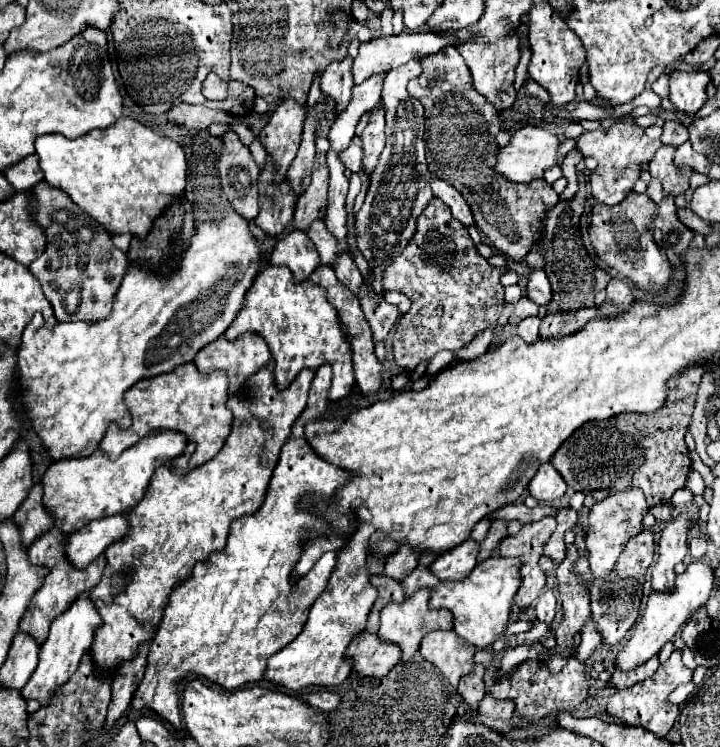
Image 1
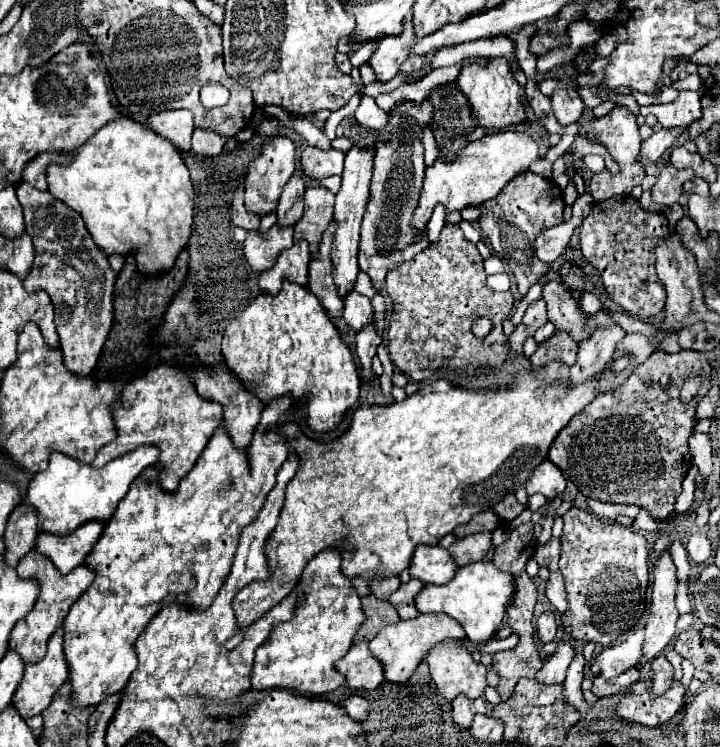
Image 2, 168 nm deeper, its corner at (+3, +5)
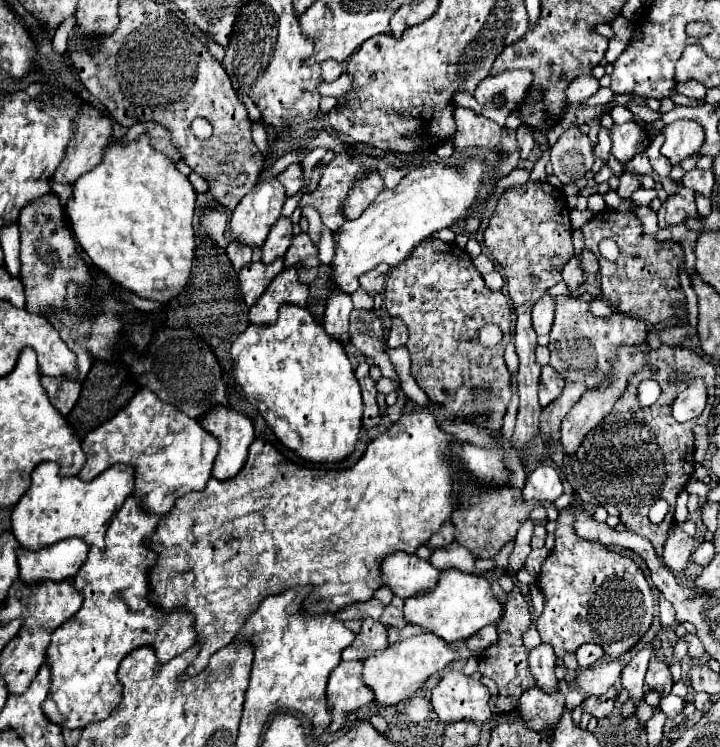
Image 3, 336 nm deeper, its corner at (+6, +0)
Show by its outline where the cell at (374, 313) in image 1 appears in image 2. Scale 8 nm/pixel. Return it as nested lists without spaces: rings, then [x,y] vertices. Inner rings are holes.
[[[375,320],[369,322],[369,326],[363,326],[363,330],[355,332],[355,352],[361,362],[361,374],[363,378],[371,380],[375,372],[371,370],[371,358],[377,354],[377,348],[381,344],[381,334],[375,328]]]

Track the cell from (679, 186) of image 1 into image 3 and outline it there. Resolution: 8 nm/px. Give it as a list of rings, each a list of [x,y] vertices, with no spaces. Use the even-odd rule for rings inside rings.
[[[682,187],[680,193],[670,195],[666,203],[662,203],[658,211],[658,221],[660,229],[672,227],[678,223],[686,223],[690,217],[698,217],[696,203],[694,203],[694,191]]]

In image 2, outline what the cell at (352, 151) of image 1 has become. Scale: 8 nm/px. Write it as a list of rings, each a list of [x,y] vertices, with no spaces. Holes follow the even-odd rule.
[[[307,146],[301,154],[301,170],[311,178],[325,178],[343,172],[345,152],[329,148],[321,150],[315,146]]]

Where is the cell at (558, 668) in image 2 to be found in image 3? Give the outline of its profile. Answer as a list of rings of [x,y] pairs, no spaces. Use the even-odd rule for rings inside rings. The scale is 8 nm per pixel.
[[[532,687],[520,697],[518,711],[532,731],[554,731],[564,713],[564,695],[560,691],[548,695],[540,687]]]

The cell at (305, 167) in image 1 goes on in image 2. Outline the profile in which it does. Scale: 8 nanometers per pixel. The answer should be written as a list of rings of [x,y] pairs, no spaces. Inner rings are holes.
[[[295,172],[289,182],[283,188],[283,194],[277,204],[277,222],[281,226],[295,224],[303,214],[303,192],[305,192],[305,180],[299,172]]]

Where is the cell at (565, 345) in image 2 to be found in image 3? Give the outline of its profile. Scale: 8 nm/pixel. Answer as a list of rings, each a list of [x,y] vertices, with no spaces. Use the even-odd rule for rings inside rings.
[[[550,365],[542,367],[542,375],[540,375],[540,407],[546,407],[548,403],[552,403],[552,399],[560,397],[560,391],[564,389],[564,379],[562,375],[558,375]]]

